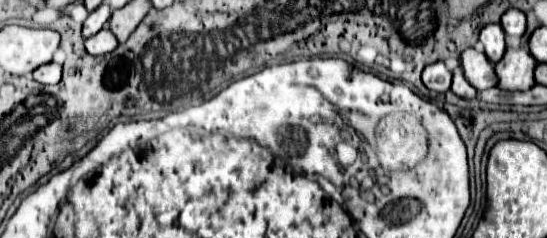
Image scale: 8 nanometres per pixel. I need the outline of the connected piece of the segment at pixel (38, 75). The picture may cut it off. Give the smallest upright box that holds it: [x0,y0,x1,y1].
[33,61,61,85]

